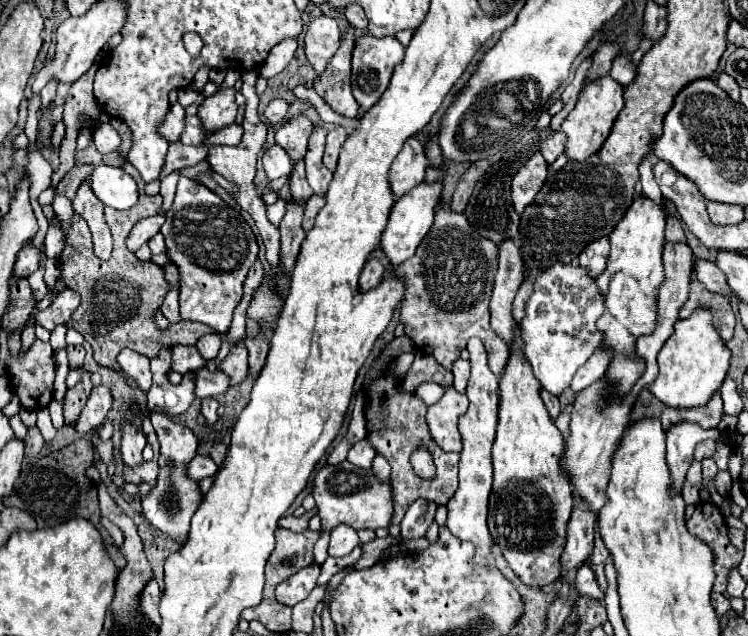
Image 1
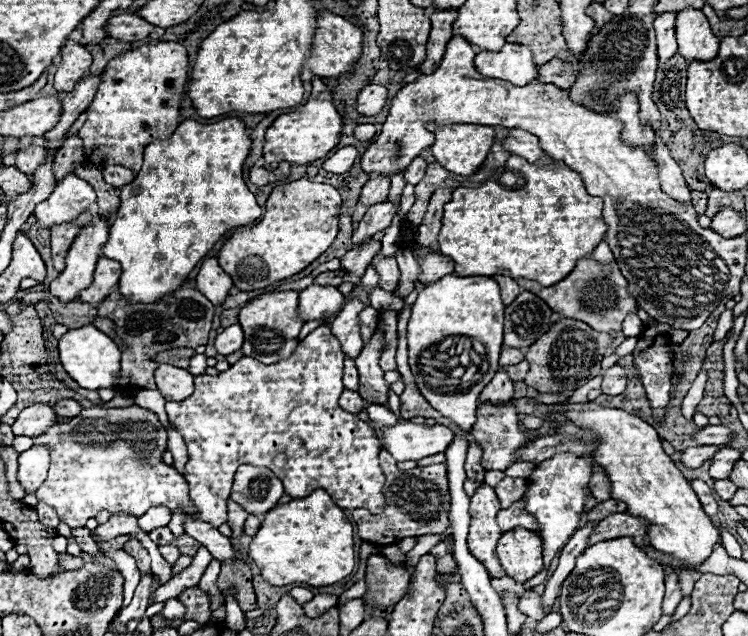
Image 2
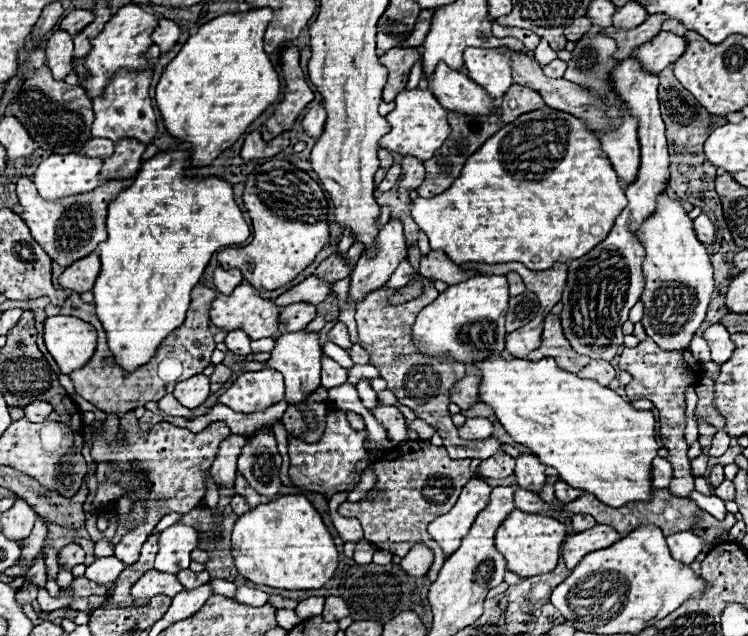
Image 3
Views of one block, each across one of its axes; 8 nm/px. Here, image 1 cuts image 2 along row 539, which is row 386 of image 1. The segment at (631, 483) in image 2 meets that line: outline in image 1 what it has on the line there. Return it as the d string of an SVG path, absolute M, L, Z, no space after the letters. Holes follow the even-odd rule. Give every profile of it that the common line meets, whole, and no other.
M696 310L690 318L674 324L674 334L658 354L660 374L650 384L650 392L672 408L698 408L708 404L710 396L722 386L730 364L730 350L712 326L710 312Z

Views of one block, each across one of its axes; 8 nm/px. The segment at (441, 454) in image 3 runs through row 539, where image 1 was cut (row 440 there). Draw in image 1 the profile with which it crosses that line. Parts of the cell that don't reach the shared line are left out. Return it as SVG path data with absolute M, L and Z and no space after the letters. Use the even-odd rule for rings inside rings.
M370 368L370 372L364 378L362 386L366 394L366 408L364 408L364 420L366 420L366 442L376 450L376 454L384 456L392 466L392 496L394 496L394 516L391 524L400 524L410 506L410 502L416 496L424 496L432 500L436 506L446 506L448 500L456 492L458 482L458 454L440 452L440 448L430 438L428 426L426 426L426 410L422 398L418 398L414 392L402 390L402 380L394 374L392 368L376 370ZM418 448L428 448L432 454L432 460L436 464L436 476L432 480L422 480L414 474L414 468L410 464L410 456Z

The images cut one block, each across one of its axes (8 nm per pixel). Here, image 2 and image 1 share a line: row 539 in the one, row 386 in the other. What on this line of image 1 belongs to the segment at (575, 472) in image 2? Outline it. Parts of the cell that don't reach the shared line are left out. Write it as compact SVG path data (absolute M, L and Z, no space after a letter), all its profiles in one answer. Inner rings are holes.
M556 262L536 274L534 292L526 302L526 316L518 324L518 336L524 344L524 358L544 390L556 396L562 394L570 386L574 372L602 346L602 332L596 328L602 312L602 292L598 292L594 278L588 276L588 268Z

